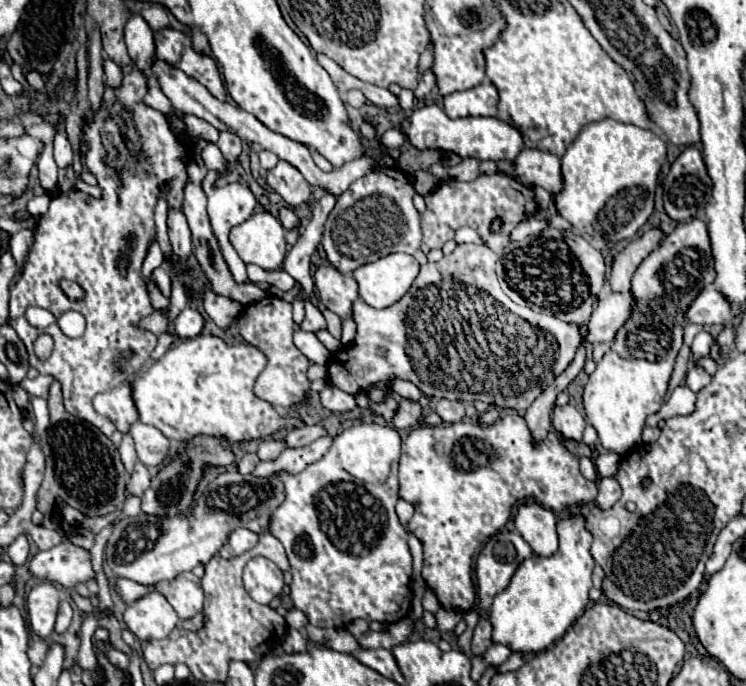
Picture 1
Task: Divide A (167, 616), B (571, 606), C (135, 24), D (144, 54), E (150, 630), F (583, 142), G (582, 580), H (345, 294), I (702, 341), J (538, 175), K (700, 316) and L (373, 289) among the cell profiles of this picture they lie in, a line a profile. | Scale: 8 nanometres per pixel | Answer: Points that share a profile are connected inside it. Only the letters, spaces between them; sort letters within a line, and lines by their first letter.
A E
B G
C D
F
H
I
J
K
L

